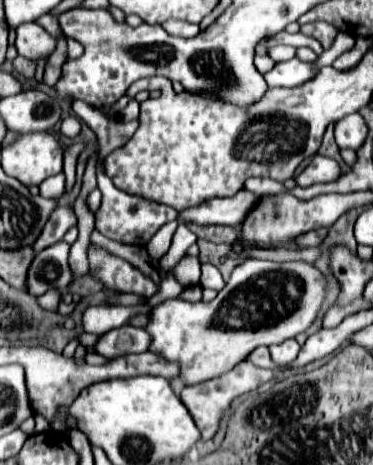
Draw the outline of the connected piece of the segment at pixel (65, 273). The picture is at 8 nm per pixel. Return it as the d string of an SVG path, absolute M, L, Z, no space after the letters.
M57 242L35 254L27 270L27 292L31 296L41 296L51 288L65 288L73 280L71 268L67 264L69 244Z

